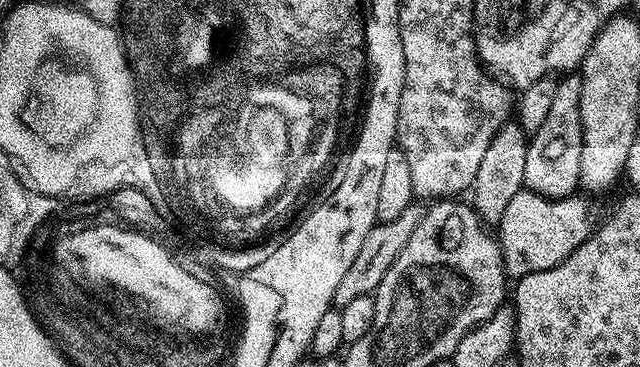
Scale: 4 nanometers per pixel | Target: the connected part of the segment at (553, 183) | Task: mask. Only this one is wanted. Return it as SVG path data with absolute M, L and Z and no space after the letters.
M567 74L557 83L557 91L549 106L549 114L541 130L530 133L525 154L525 178L523 187L536 192L546 200L566 200L576 195L581 174L581 86L583 77Z

